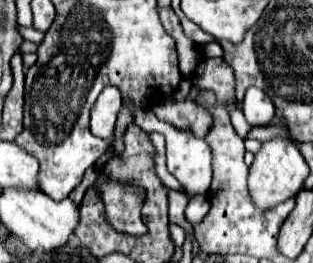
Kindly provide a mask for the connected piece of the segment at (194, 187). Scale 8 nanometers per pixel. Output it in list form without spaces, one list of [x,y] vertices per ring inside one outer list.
[[[134,108],[132,112],[134,122],[142,128],[142,130],[152,130],[152,132],[160,132],[166,138],[166,164],[168,164],[168,172],[176,176],[176,180],[184,186],[188,196],[194,194],[208,194],[210,190],[210,182],[212,182],[212,148],[206,144],[204,138],[194,136],[188,130],[178,130],[176,126],[162,122],[154,116],[154,112],[150,110],[140,110]]]

